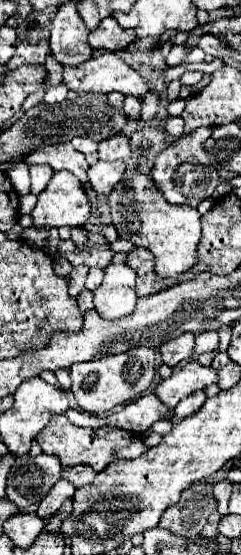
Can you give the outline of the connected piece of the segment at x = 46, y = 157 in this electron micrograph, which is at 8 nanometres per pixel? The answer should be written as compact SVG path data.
M56 144L56 146L44 146L36 148L24 158L26 164L48 164L56 172L68 170L72 172L80 182L88 182L88 162L82 152L74 150L74 146L68 144Z

